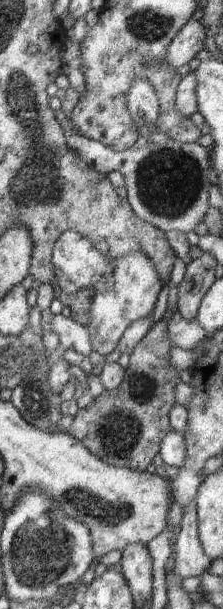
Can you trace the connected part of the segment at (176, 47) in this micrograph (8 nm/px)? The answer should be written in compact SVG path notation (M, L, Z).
M189 19L182 27L181 30L172 38L170 45L168 46L168 53L166 66L173 70L177 70L180 66L187 65L191 62L191 59L197 56L197 53L204 48L204 40L206 37L206 26L201 20Z

